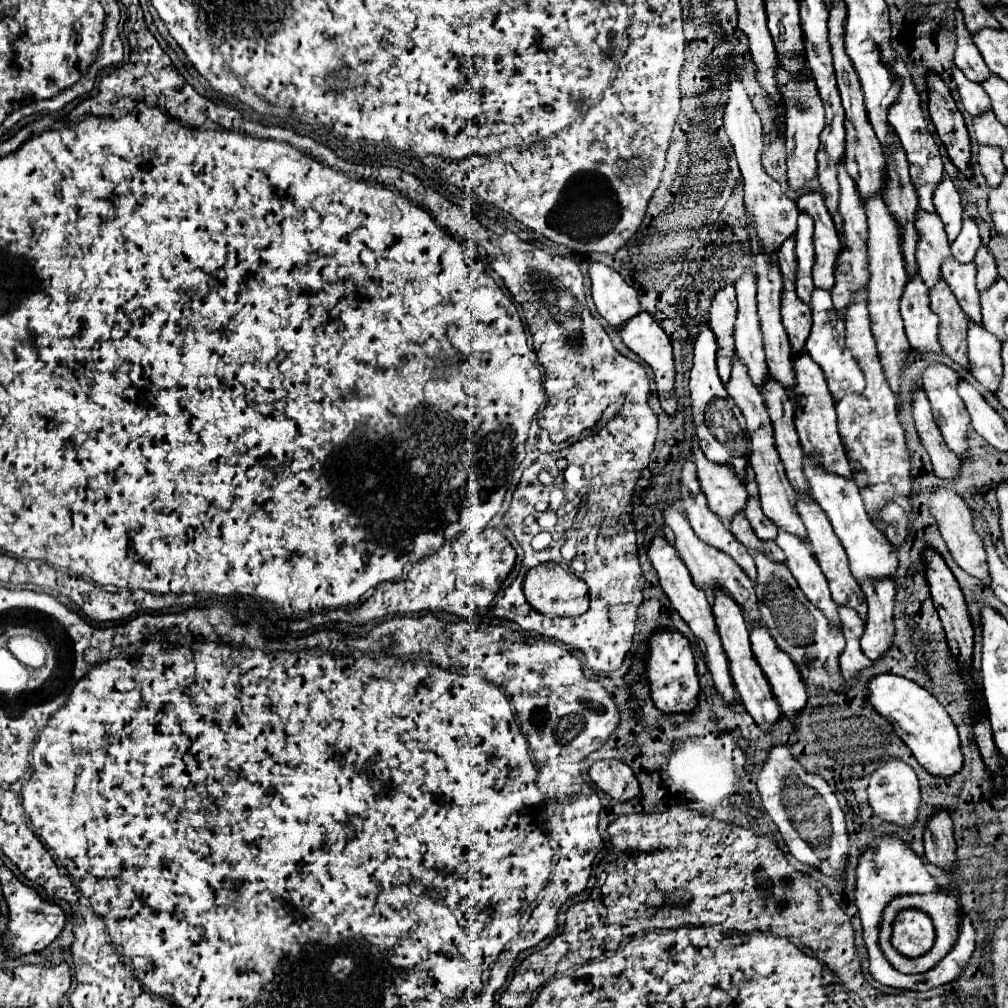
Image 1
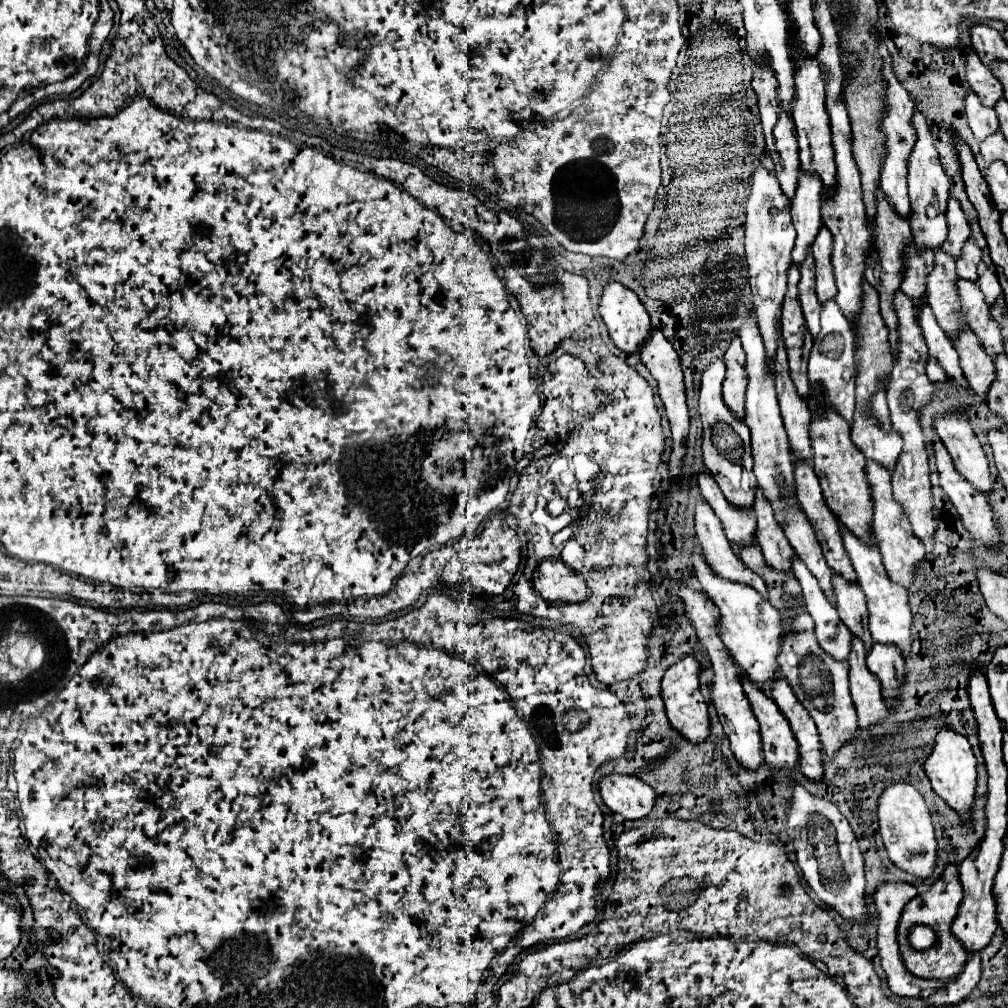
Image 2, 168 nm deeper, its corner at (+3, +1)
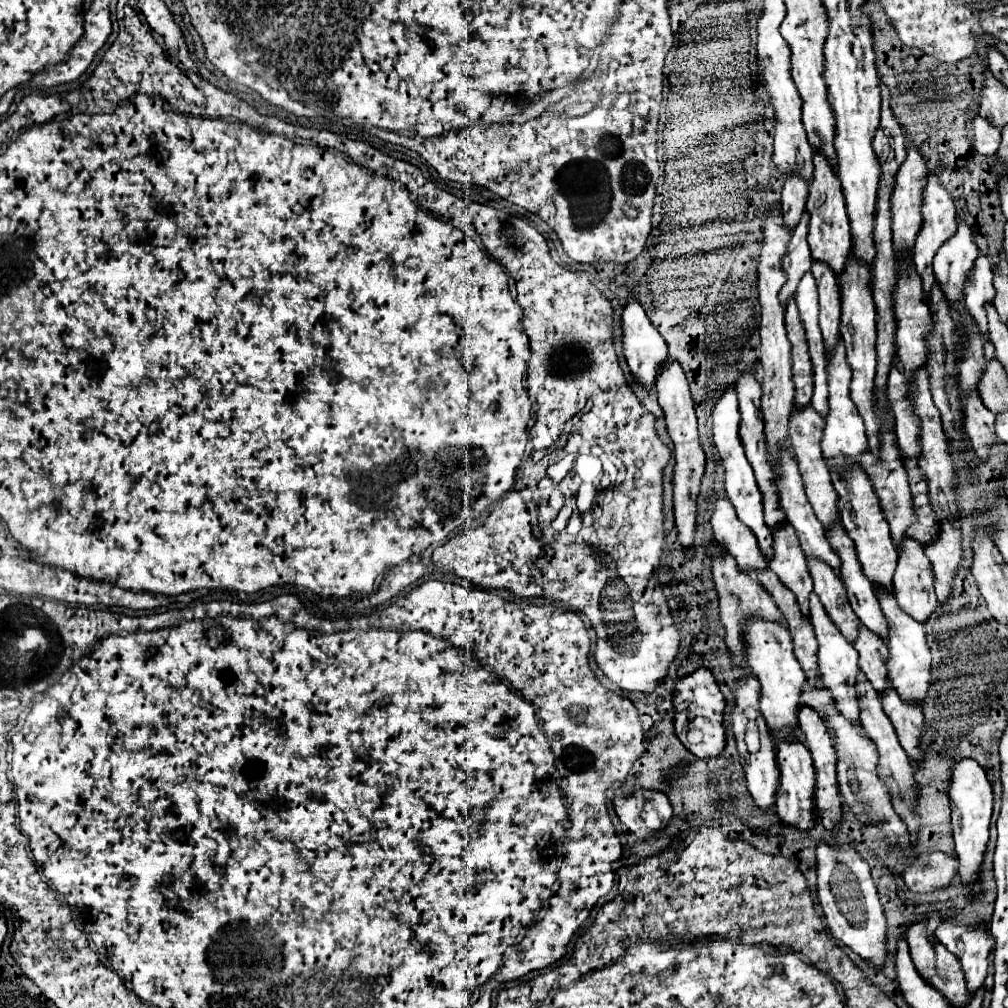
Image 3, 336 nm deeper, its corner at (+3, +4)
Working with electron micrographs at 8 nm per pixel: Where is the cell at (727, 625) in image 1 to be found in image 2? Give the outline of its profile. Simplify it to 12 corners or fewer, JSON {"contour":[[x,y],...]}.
{"contour":[[742,676],[760,722],[764,762],[798,766],[798,742],[774,700]]}

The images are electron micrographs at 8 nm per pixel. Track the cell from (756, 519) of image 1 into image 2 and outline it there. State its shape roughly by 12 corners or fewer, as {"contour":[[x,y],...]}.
{"contour":[[756,492],[756,540],[770,568],[792,572],[794,548]]}

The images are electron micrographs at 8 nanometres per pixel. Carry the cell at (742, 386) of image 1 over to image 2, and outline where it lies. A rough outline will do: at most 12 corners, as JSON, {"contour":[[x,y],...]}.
{"contour":[[788,508],[786,538],[816,576],[826,598],[832,596],[832,570],[812,526],[798,508]]}

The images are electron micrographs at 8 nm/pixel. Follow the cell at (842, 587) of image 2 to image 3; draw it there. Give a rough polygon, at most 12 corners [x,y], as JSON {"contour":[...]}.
{"contour":[[860,623],[854,647],[860,669],[876,691],[884,689],[884,639]]}

